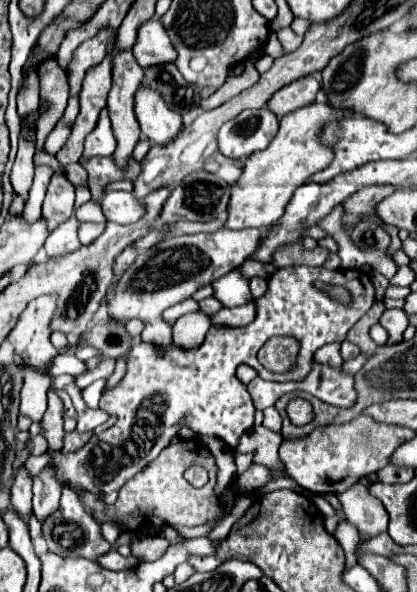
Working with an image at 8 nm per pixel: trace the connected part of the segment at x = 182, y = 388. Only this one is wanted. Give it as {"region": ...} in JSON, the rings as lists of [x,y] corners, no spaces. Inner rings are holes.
{"region":[[[287,266],[287,268],[281,268],[269,278],[269,290],[263,298],[257,300],[257,318],[249,326],[243,326],[243,328],[213,328],[211,326],[205,342],[199,348],[183,350],[183,348],[173,346],[165,356],[159,356],[157,348],[153,348],[151,344],[145,344],[145,342],[135,344],[125,358],[125,362],[127,362],[125,376],[121,378],[121,382],[113,390],[105,390],[103,396],[101,396],[101,402],[99,402],[101,410],[105,410],[109,414],[117,414],[117,424],[111,426],[109,430],[97,434],[97,436],[91,436],[91,440],[75,452],[57,450],[55,454],[45,452],[41,456],[29,456],[27,458],[27,472],[31,474],[31,478],[35,478],[41,470],[53,468],[55,478],[61,482],[61,486],[69,486],[71,490],[93,492],[93,494],[99,496],[99,500],[103,504],[111,506],[111,504],[115,504],[117,492],[121,490],[121,486],[129,478],[133,478],[137,472],[141,472],[149,462],[153,462],[159,456],[159,452],[173,438],[177,438],[177,428],[181,428],[181,426],[189,426],[197,434],[213,434],[213,436],[221,438],[229,448],[235,448],[241,434],[253,426],[253,414],[255,414],[255,408],[253,408],[249,392],[245,390],[245,384],[241,384],[235,376],[237,366],[247,364],[247,366],[255,368],[261,378],[273,380],[273,382],[301,380],[301,376],[307,376],[307,372],[311,368],[315,350],[329,344],[329,342],[343,342],[349,328],[371,308],[373,302],[375,302],[375,288],[373,288],[369,274],[363,272],[363,270],[343,270],[343,272],[335,270],[335,272],[331,272],[325,266]],[[315,282],[347,288],[349,294],[351,294],[351,304],[339,302],[329,292],[317,288]],[[271,336],[293,336],[293,338],[301,340],[301,352],[297,354],[297,360],[295,360],[295,364],[289,372],[275,374],[275,372],[265,370],[259,364],[257,352]]]}

